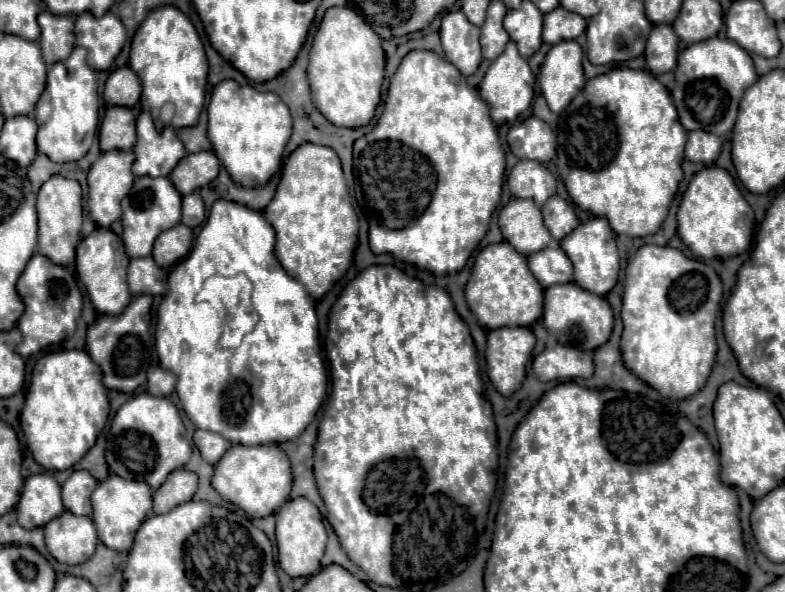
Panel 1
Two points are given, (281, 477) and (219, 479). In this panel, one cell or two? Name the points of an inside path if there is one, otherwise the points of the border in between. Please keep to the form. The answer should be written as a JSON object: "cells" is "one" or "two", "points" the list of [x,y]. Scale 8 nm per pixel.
{"cells":"one","points":[[255,476],[221,470]]}

